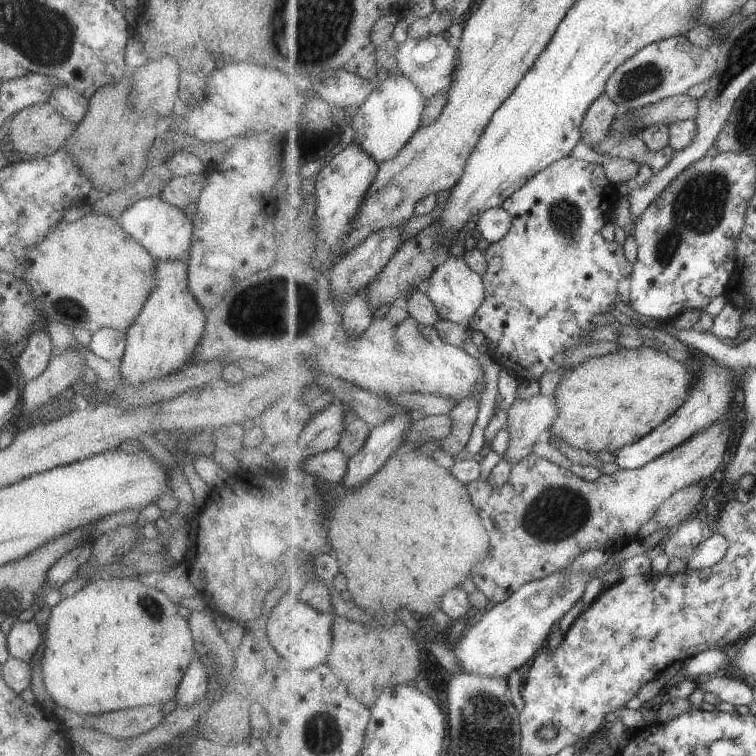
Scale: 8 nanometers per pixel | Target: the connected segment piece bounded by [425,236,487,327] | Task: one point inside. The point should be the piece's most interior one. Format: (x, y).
(458, 291)

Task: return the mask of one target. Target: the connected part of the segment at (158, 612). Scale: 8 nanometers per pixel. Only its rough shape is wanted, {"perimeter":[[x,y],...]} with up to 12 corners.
{"perimeter":[[138,579],[52,607],[40,664],[57,707],[174,699],[189,619]]}

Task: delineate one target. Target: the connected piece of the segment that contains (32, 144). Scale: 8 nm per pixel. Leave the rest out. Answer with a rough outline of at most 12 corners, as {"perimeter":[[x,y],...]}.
{"perimeter":[[48,102],[19,110],[8,133],[26,158],[47,157],[75,131]]}

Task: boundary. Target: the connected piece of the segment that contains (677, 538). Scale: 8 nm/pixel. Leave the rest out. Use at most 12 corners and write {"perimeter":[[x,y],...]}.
{"perimeter":[[694,516],[667,537],[668,556],[690,560],[694,550],[716,532],[713,524]]}

